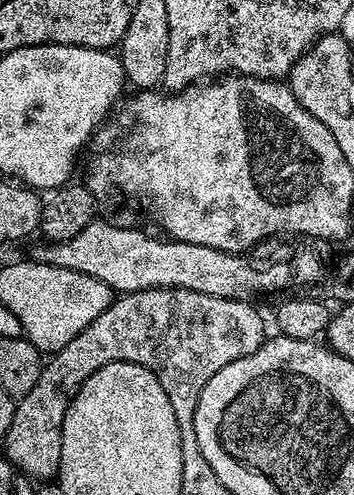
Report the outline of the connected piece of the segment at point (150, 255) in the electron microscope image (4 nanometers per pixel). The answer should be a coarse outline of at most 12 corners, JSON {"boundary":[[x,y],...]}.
{"boundary":[[94,221],[32,258],[117,293],[182,287],[211,297],[305,287],[325,255],[289,260],[152,239]]}

